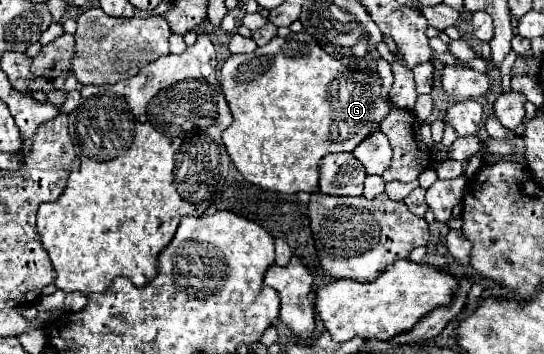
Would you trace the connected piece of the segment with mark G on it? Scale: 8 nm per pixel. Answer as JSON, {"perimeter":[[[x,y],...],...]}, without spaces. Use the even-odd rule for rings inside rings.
{"perimeter":[[[304,31],[276,37],[248,55],[230,55],[220,69],[220,83],[234,117],[232,125],[222,133],[222,141],[230,159],[246,181],[276,193],[316,191],[318,161],[328,153],[354,151],[356,145],[360,145],[360,141],[368,137],[368,133],[380,129],[380,121],[388,115],[388,99],[382,97],[380,75],[344,65],[340,59],[324,53],[318,41]]]}

